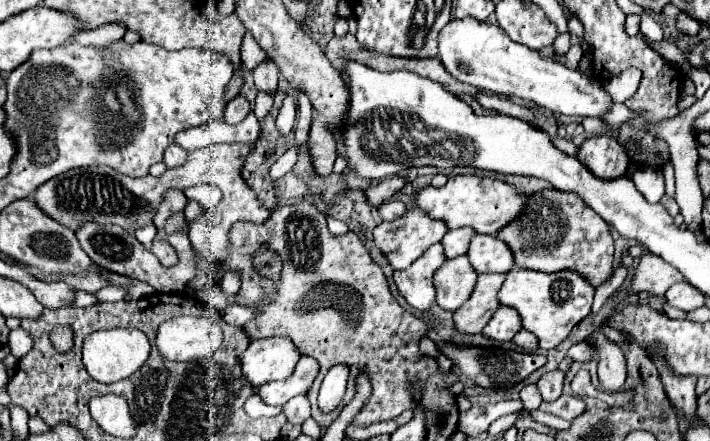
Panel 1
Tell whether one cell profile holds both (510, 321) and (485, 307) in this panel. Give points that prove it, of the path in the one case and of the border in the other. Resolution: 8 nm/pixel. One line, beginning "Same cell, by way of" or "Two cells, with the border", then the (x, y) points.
Two cells, with the border (482, 333), (484, 326), (486, 326), (494, 312), (501, 305)

